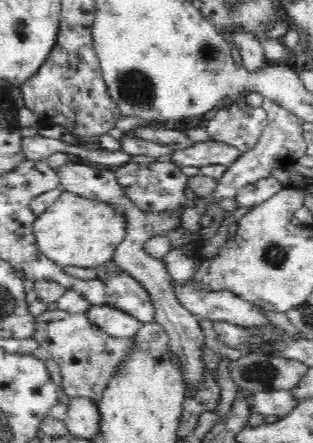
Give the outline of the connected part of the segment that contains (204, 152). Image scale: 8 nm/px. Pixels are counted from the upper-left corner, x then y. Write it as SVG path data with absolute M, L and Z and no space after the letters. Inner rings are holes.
M216 141L199 142L183 151L171 153L171 163L177 166L197 166L199 168L215 164L231 164L241 153L227 144Z

